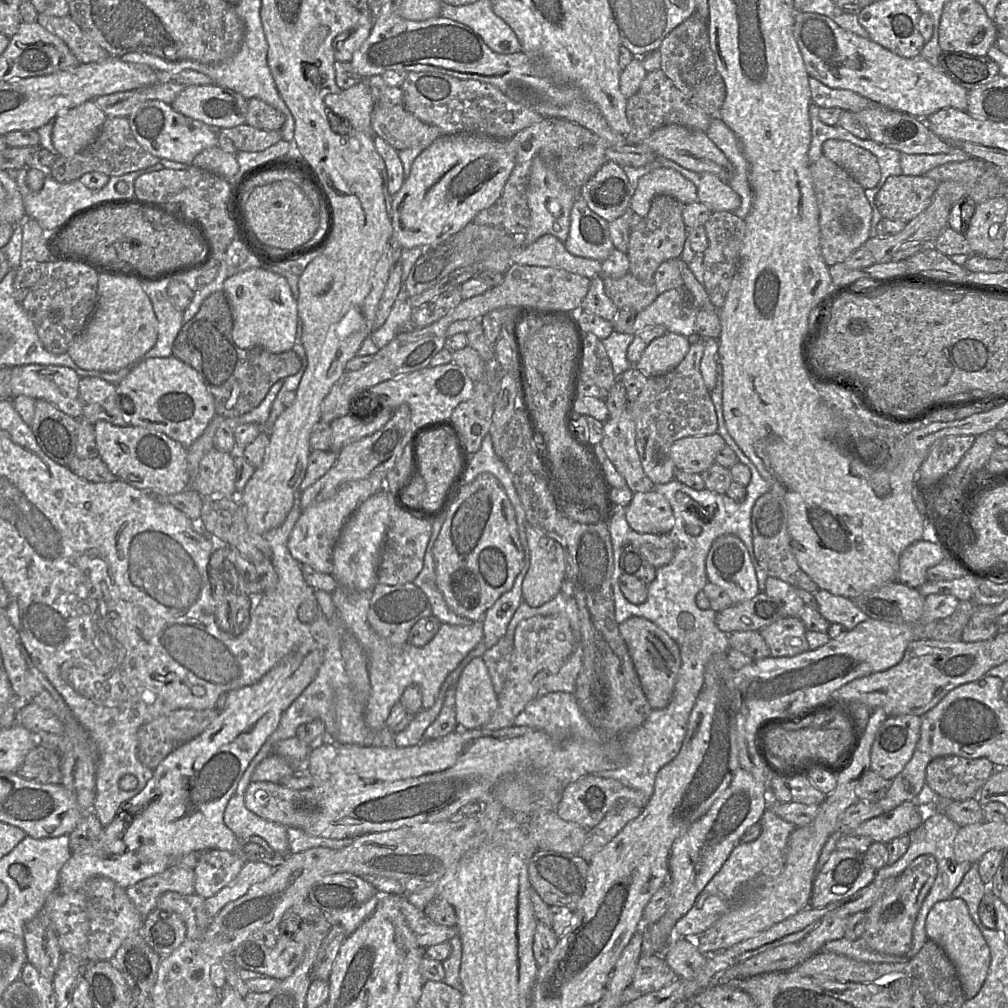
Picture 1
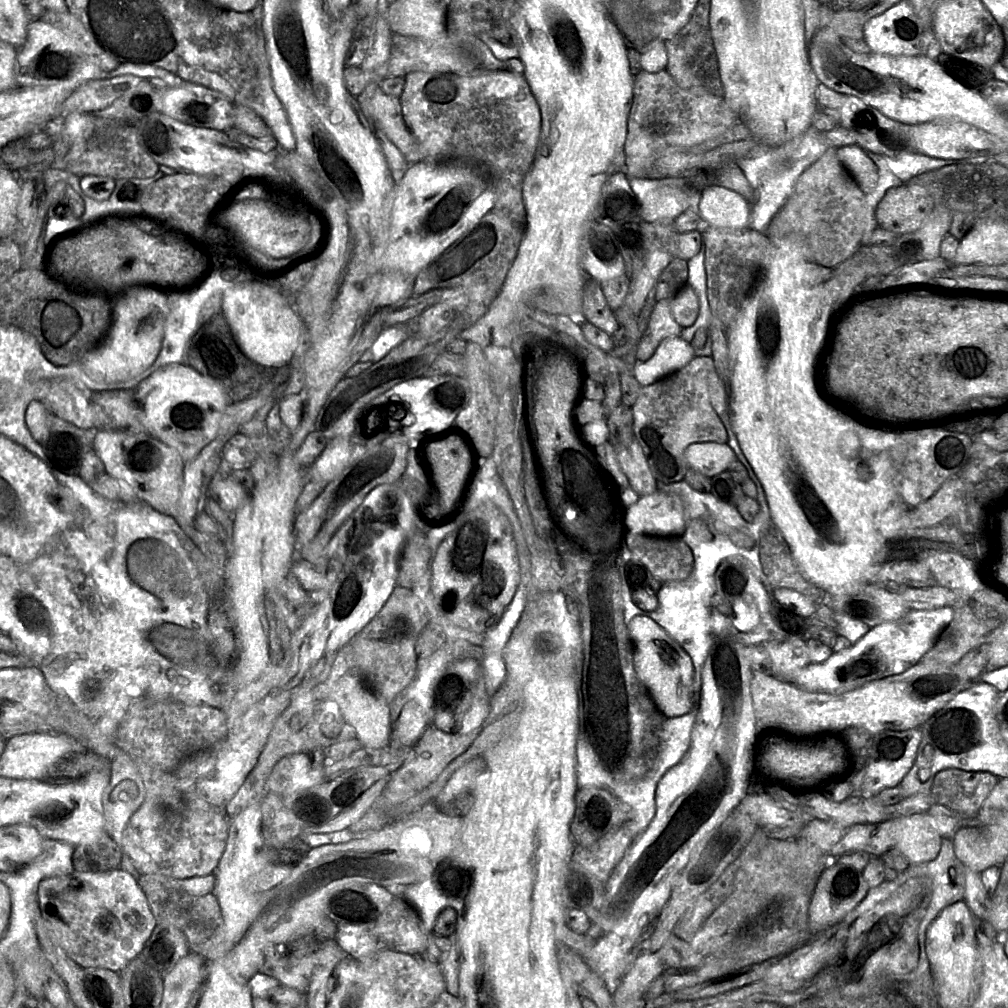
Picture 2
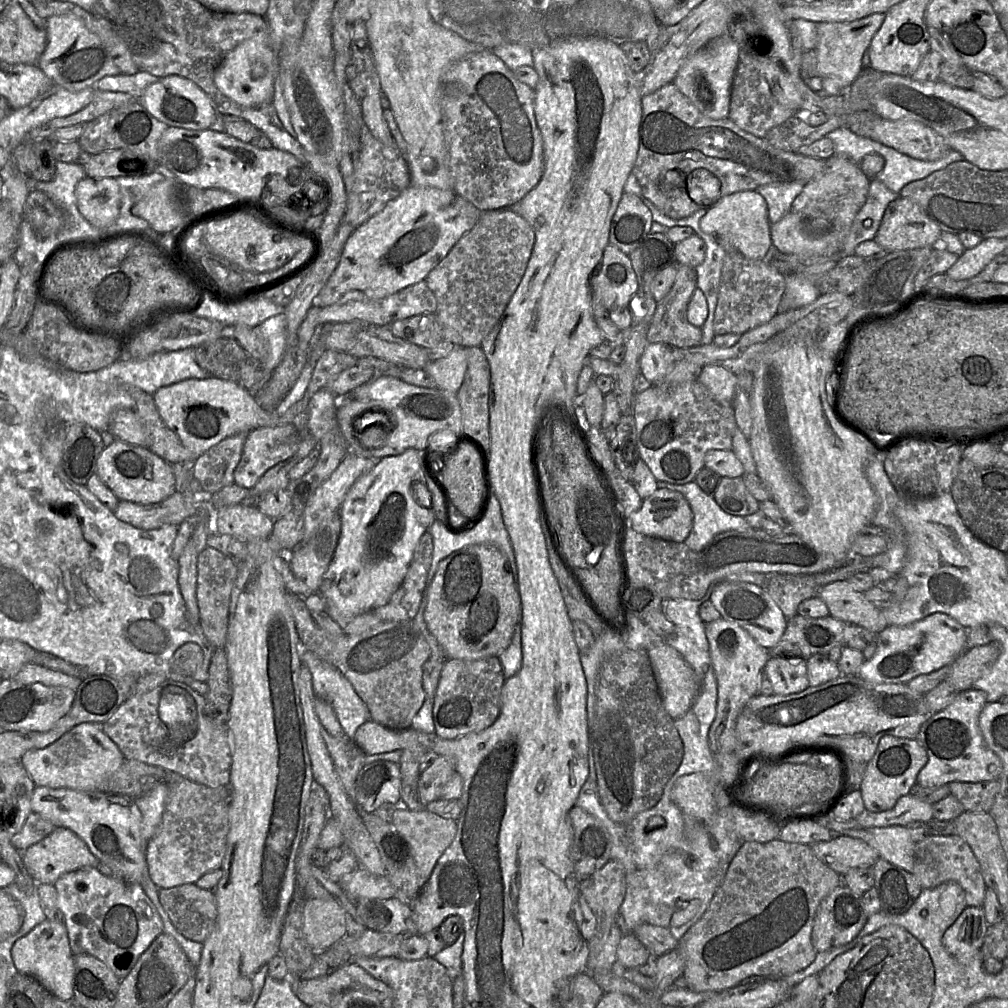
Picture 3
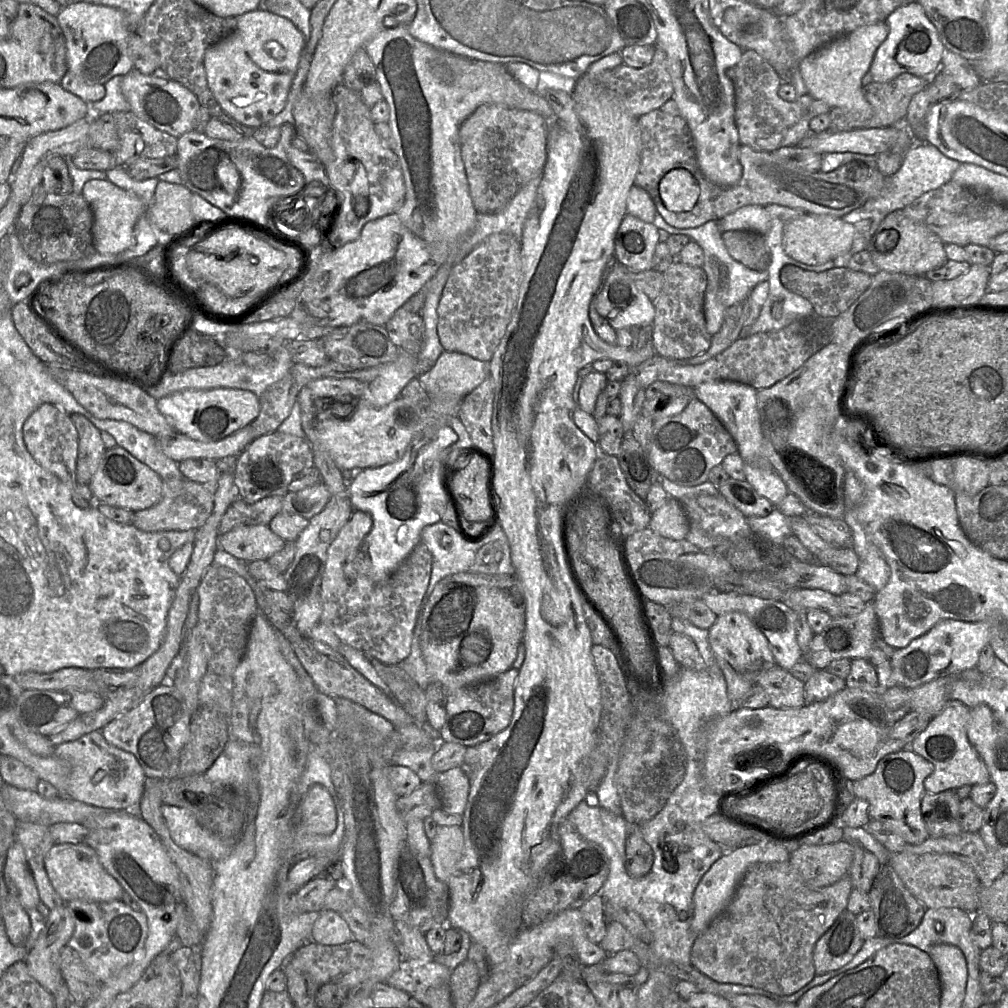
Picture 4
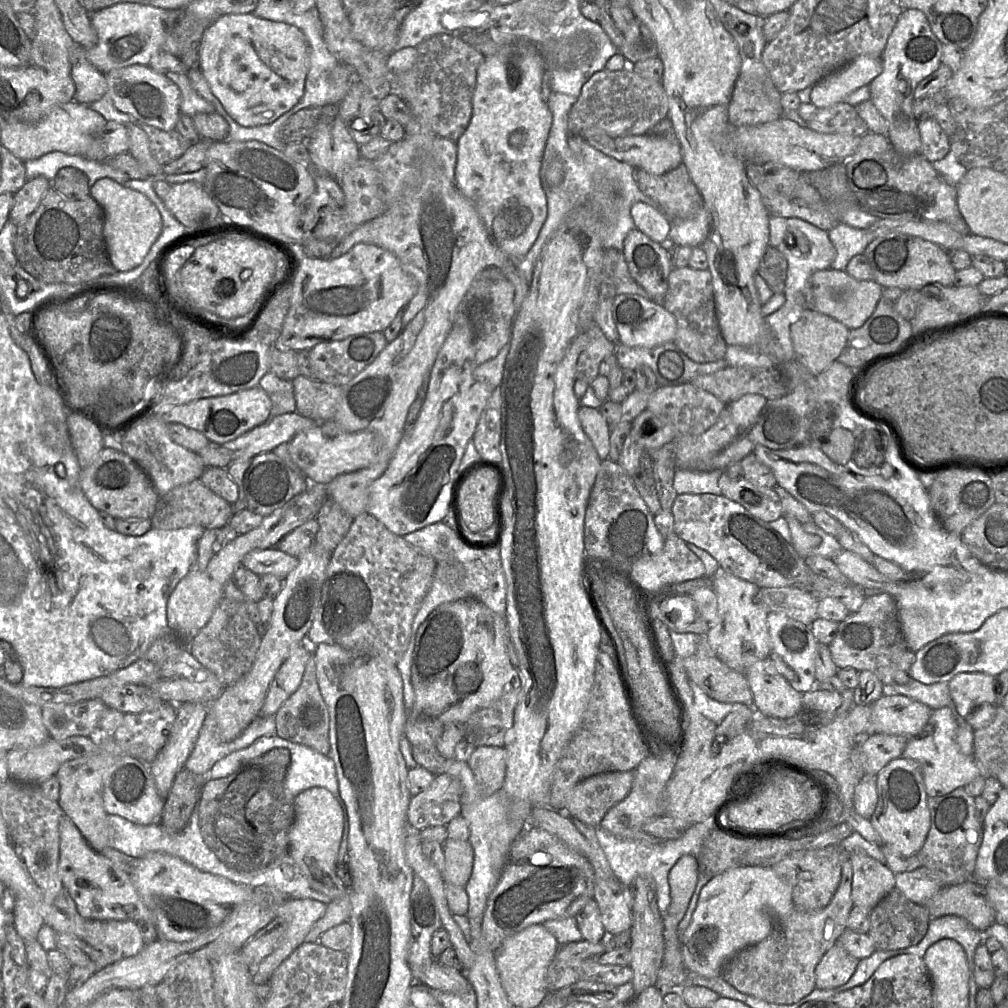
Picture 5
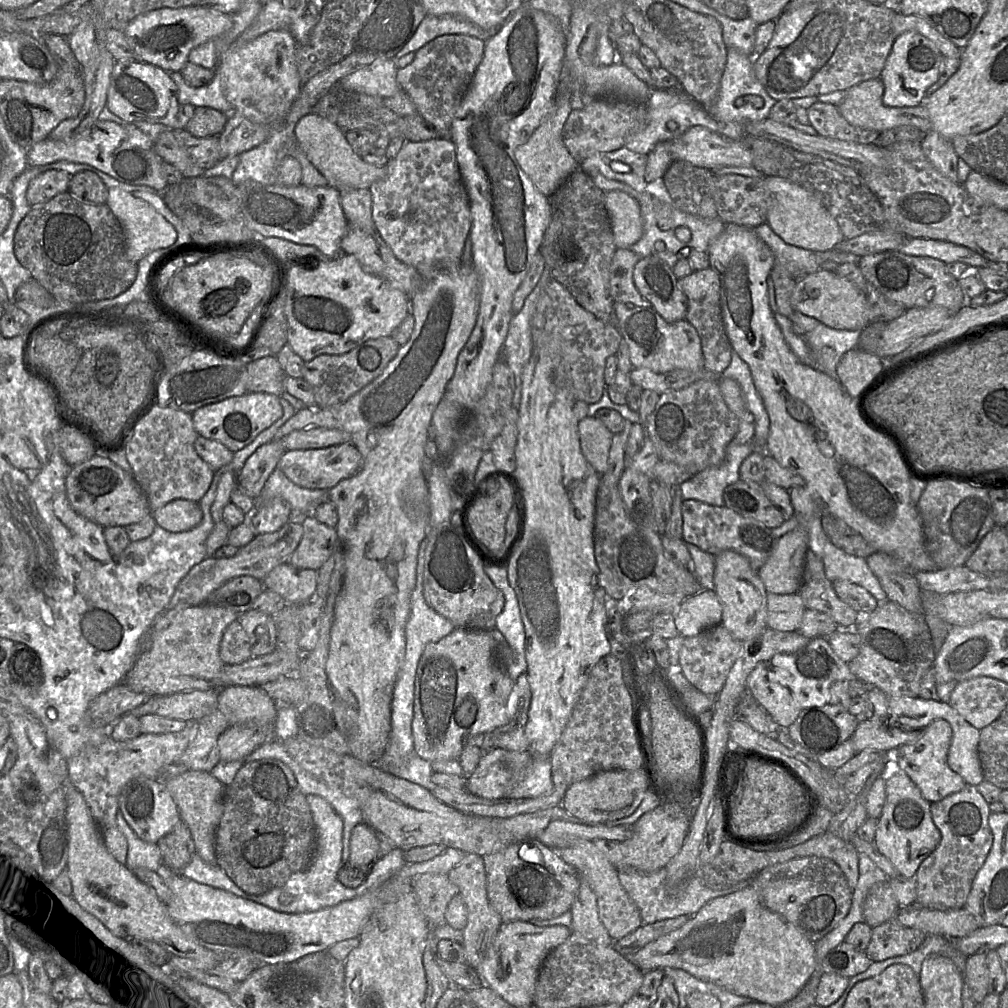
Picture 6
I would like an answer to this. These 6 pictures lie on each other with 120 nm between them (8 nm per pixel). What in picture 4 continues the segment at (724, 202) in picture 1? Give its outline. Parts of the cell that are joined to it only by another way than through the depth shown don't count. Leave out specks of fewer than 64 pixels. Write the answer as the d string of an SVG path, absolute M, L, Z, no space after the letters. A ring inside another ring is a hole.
M747 205L717 220L721 232L749 231L765 235L771 226L767 208L760 205Z

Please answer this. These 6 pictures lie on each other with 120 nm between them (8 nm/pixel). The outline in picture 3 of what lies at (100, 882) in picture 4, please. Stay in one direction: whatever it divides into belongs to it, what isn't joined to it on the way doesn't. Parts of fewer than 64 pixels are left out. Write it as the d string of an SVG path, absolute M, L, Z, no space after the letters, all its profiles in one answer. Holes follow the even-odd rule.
M56 827L48 836L22 851L23 870L36 882L53 885L68 872L82 868L97 869L101 864L85 842L70 830Z

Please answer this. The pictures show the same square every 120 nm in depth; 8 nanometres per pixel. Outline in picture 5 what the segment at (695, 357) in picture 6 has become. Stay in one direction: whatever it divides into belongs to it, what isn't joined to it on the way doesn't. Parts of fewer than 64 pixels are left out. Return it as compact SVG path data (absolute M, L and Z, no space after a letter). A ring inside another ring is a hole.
M616 294L612 317L619 334L619 343L629 347L652 348L672 342L676 333L676 320L661 303L636 294Z

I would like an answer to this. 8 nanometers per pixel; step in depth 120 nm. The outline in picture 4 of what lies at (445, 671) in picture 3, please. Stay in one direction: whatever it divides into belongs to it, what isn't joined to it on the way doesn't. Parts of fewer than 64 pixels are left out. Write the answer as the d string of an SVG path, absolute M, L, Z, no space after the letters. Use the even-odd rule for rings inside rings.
M511 668L490 680L446 691L446 720L440 731L441 740L471 747L504 730L513 714L514 688L518 674L519 669Z

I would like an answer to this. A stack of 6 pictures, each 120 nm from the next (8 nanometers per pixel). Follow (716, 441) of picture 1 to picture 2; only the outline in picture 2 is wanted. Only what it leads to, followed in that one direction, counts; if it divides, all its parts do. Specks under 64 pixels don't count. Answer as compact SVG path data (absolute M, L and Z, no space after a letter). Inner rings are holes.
M695 442L684 451L688 467L707 477L727 471L738 458L727 443Z

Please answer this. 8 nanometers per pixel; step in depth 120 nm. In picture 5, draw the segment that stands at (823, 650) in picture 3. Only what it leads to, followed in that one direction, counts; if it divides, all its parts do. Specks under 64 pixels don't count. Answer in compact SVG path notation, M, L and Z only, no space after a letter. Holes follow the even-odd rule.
M887 593L866 595L861 608L839 623L836 636L828 645L828 648L838 668L854 668L859 672L863 670L870 671L885 686L904 684L909 679L912 679L910 677L910 670L915 661L916 652L911 651L905 642L899 623L896 601Z

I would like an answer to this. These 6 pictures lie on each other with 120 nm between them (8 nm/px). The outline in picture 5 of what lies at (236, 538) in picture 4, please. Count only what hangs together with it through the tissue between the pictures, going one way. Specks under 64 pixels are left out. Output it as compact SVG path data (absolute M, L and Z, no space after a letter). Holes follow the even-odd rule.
M279 548L255 549L244 556L241 564L260 577L273 574L285 579L295 569L298 560Z

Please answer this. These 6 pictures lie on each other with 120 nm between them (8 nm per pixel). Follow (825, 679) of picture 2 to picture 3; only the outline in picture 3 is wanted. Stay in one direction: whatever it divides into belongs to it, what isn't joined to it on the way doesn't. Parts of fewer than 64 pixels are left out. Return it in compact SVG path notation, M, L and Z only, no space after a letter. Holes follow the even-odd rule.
M934 613L907 626L887 625L878 633L874 655L865 659L857 677L875 684L907 684L919 675L929 674L952 665L967 649L968 629L945 613Z

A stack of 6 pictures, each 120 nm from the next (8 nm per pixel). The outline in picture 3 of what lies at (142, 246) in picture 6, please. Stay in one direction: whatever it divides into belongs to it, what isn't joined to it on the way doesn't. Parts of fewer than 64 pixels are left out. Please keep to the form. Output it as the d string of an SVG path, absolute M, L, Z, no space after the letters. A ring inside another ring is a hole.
M86 177L76 185L75 196L80 213L96 228L106 228L119 217L122 196L115 178Z

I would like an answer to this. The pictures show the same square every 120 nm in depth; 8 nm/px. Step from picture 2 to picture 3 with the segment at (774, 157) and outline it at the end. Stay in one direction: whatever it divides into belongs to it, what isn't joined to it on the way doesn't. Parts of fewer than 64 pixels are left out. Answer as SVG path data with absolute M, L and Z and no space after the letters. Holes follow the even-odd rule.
M790 182L763 185L756 190L767 202L771 224L776 224L791 211L792 203L802 189L802 183Z

